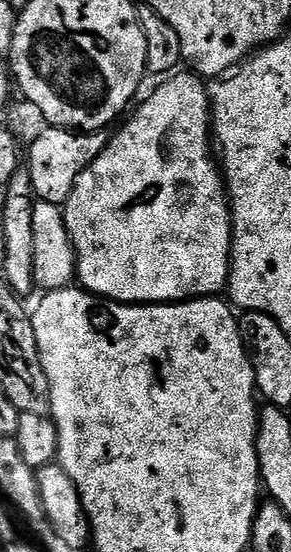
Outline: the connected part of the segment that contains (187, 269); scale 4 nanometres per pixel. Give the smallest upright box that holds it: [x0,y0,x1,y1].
[64,72,234,304]

